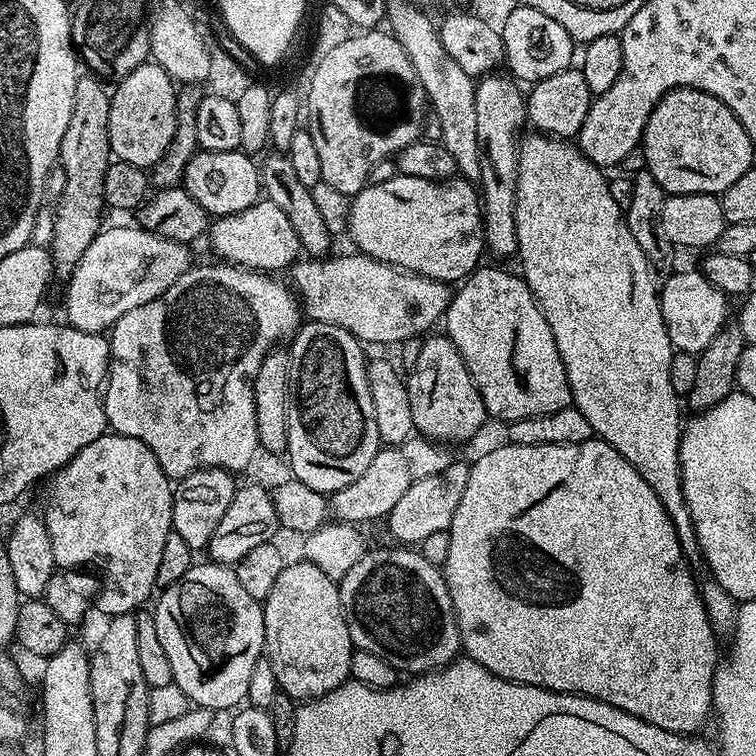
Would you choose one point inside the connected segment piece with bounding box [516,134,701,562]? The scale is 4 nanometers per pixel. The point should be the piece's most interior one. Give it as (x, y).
(593, 283)

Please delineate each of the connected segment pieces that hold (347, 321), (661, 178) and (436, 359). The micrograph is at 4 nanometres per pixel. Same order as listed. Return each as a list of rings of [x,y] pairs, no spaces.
[[[363,254],[351,255],[301,258],[292,265],[290,284],[300,301],[303,315],[309,321],[345,328],[365,345],[395,346],[415,341],[412,340],[415,336],[423,337],[432,330],[427,328],[441,323],[453,293],[451,287],[444,285],[447,283],[443,279],[405,272],[393,264]]]
[[[675,88],[670,90],[654,106],[650,118],[644,127],[642,153],[644,152],[643,167],[651,174],[658,186],[664,188],[665,193],[681,196],[682,194],[698,194],[711,192],[723,194],[727,188],[734,186],[748,168],[753,167],[752,152],[754,146],[738,118],[718,98],[706,94],[702,90],[693,88]]]
[[[429,335],[419,345],[418,363],[412,372],[407,373],[406,383],[416,432],[423,439],[453,446],[470,439],[484,423],[489,423],[490,417],[474,378],[470,378],[466,370],[466,362],[462,362],[462,354],[458,354],[454,342],[447,335],[439,335]]]

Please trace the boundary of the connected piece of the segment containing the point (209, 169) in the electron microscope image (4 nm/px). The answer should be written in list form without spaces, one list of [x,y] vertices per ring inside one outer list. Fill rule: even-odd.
[[[197,150],[194,158],[190,158],[190,162],[186,166],[182,186],[188,191],[190,198],[194,198],[194,202],[198,202],[198,206],[202,206],[216,218],[238,214],[250,206],[254,206],[262,196],[257,161],[243,150],[234,152]]]

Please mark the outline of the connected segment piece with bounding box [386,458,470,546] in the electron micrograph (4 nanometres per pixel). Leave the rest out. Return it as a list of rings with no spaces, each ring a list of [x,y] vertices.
[[[456,458],[440,474],[430,474],[414,482],[414,486],[410,486],[406,494],[402,494],[401,500],[386,518],[388,532],[396,539],[393,541],[400,546],[418,546],[430,534],[447,532],[452,526],[454,510],[458,510],[458,502],[462,502],[462,490],[466,490],[466,482],[469,479],[469,465]]]

